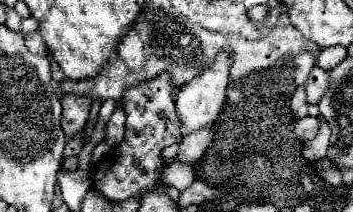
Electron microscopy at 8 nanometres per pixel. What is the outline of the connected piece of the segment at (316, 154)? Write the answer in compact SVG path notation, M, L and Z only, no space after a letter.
M319 116L321 120L321 128L319 128L319 134L311 140L311 142L305 142L305 148L303 148L303 158L309 160L309 162L317 162L317 160L323 160L325 154L327 154L327 146L329 146L329 136L331 136L331 130L327 126L327 120L323 116Z

